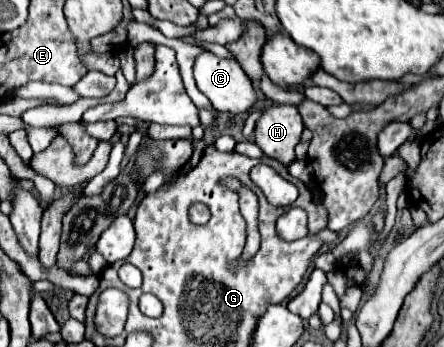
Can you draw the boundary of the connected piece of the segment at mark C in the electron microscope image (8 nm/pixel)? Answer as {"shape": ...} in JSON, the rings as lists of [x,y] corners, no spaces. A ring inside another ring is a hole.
{"shape":[[[201,52],[195,58],[193,70],[195,70],[197,88],[211,100],[217,112],[239,114],[239,112],[249,110],[255,104],[255,90],[251,86],[251,80],[245,76],[243,68],[233,58],[219,58],[213,52]]]}

